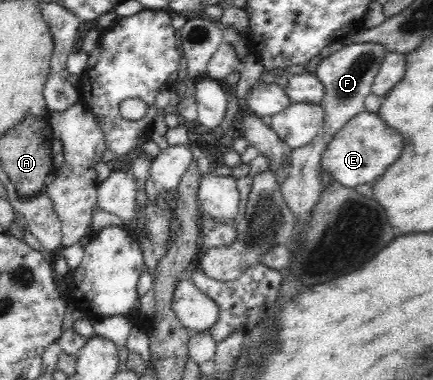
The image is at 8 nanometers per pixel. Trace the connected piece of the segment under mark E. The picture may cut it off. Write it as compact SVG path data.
M364 110L350 118L324 149L321 158L321 170L330 172L332 180L338 181L346 188L355 189L360 184L372 186L372 182L384 174L396 158L400 158L404 142L396 130L385 124L377 113Z

